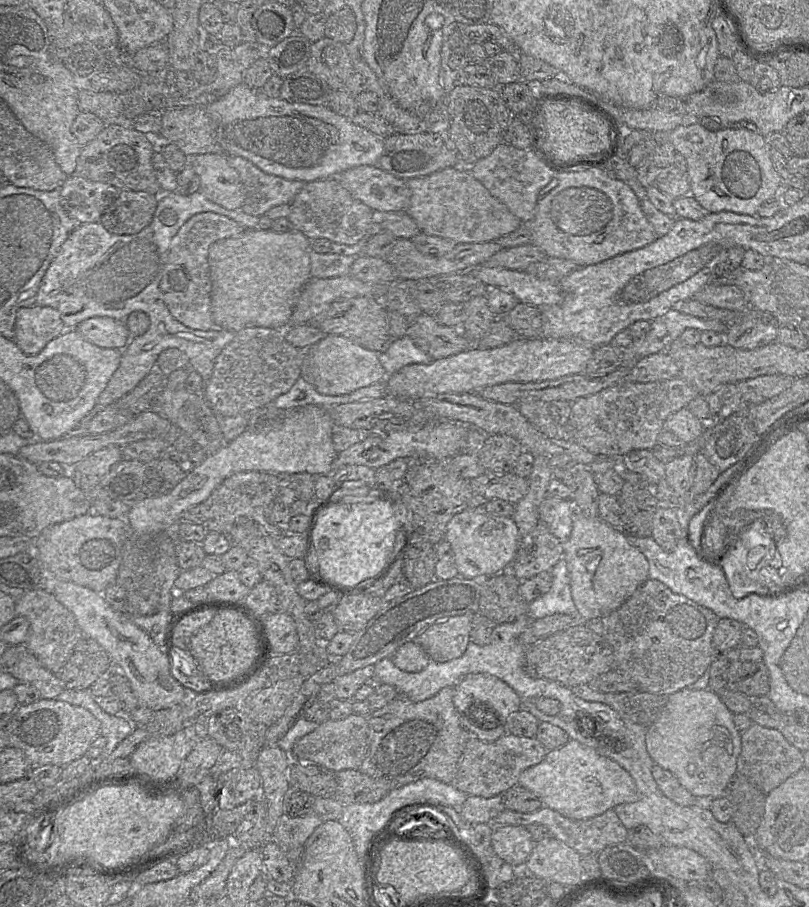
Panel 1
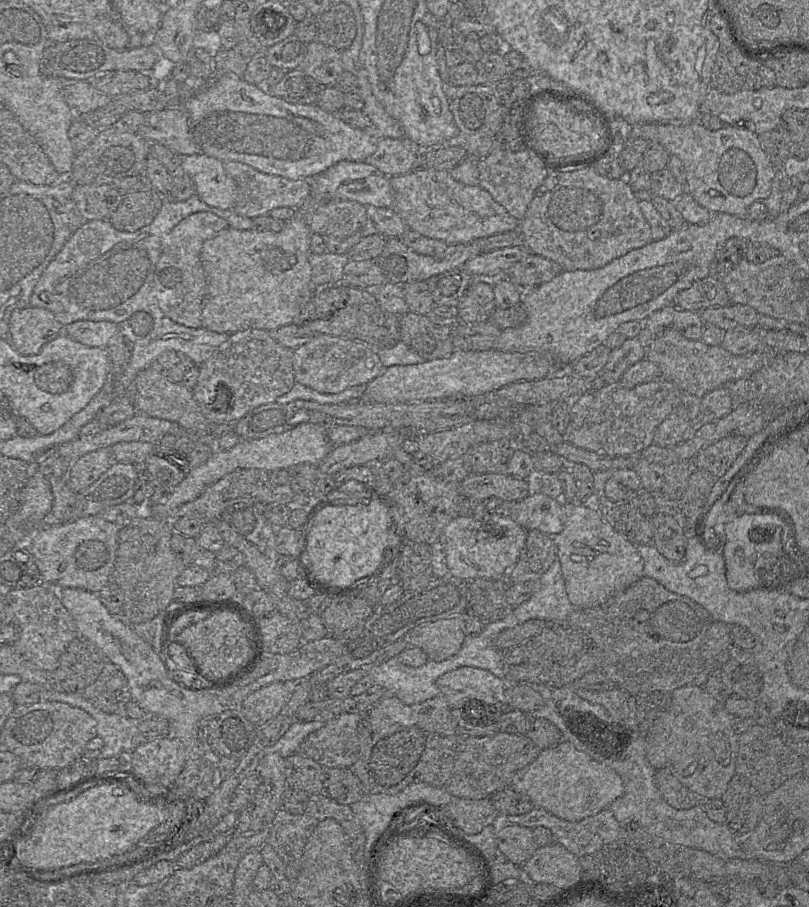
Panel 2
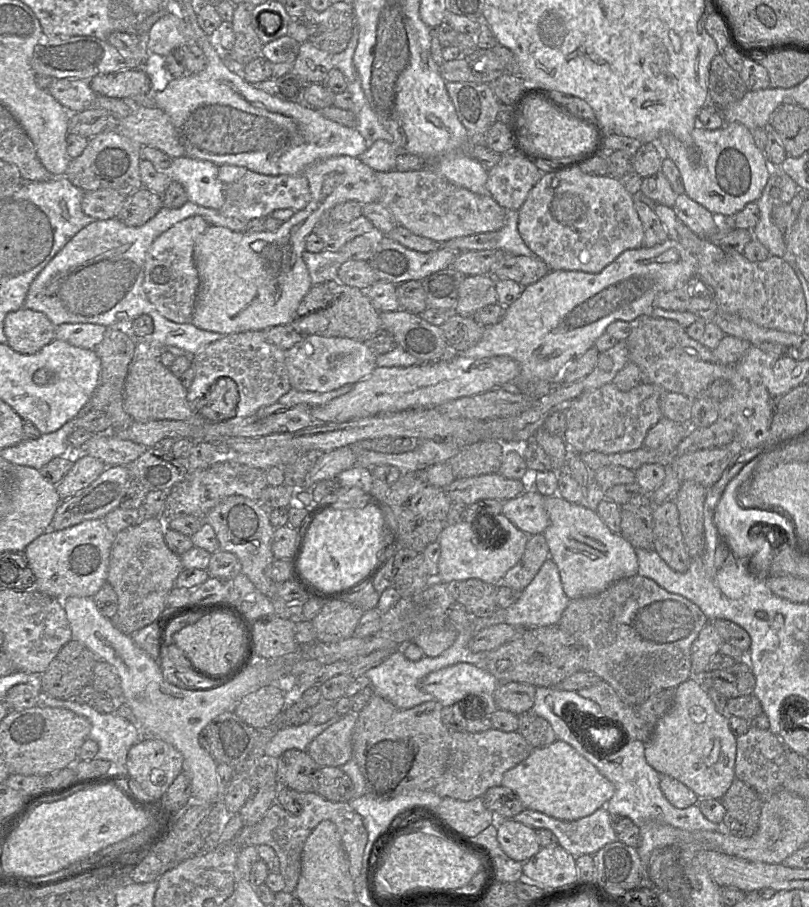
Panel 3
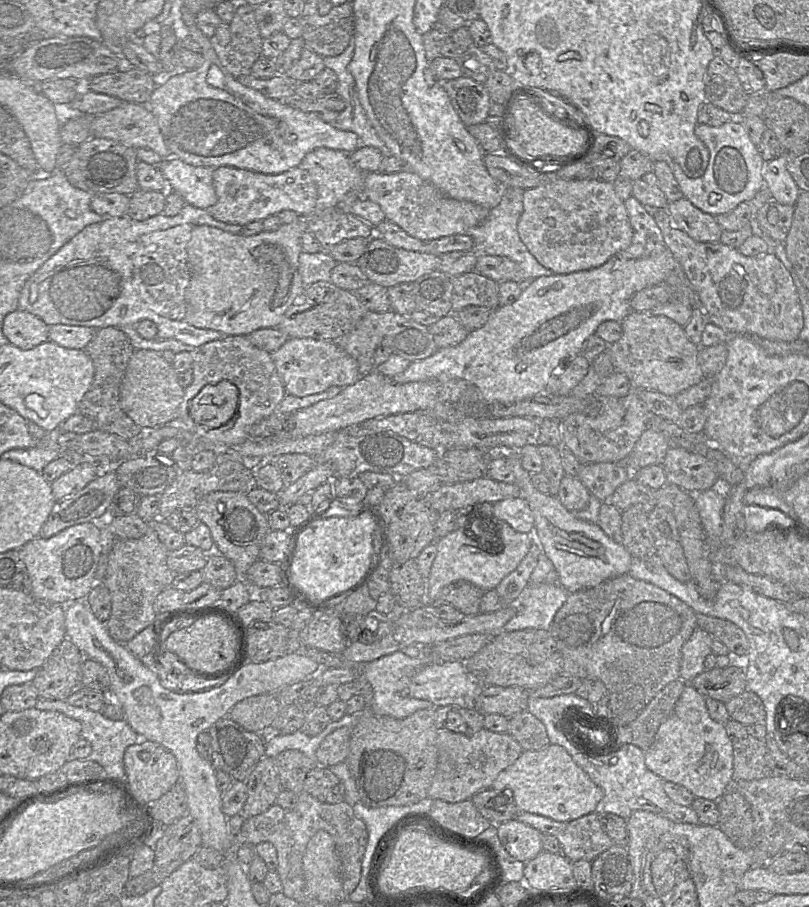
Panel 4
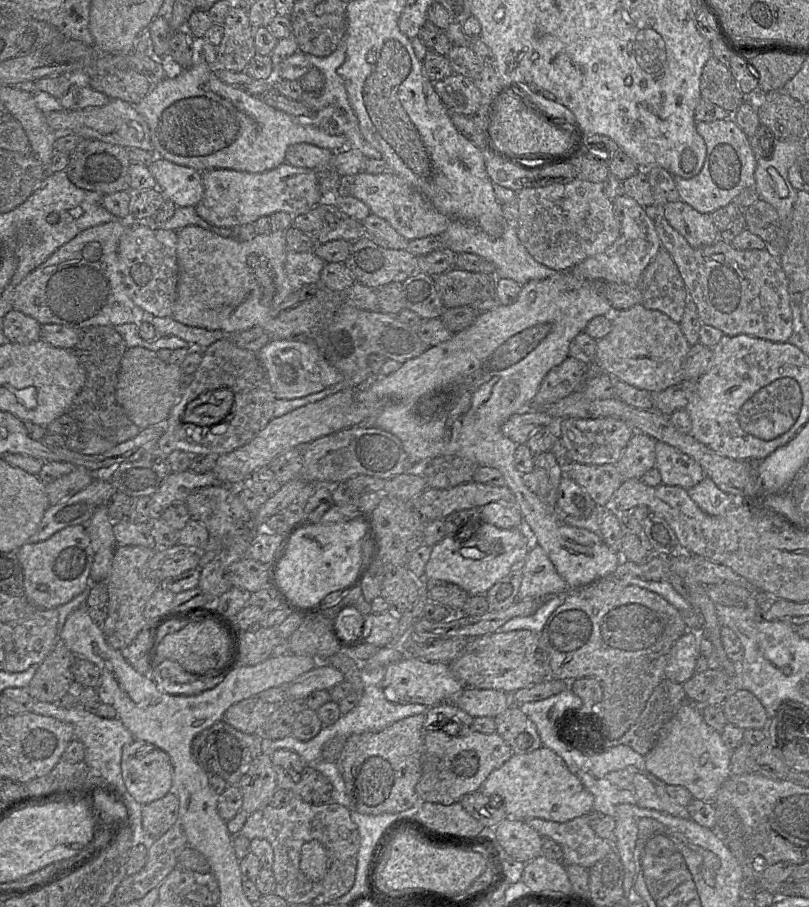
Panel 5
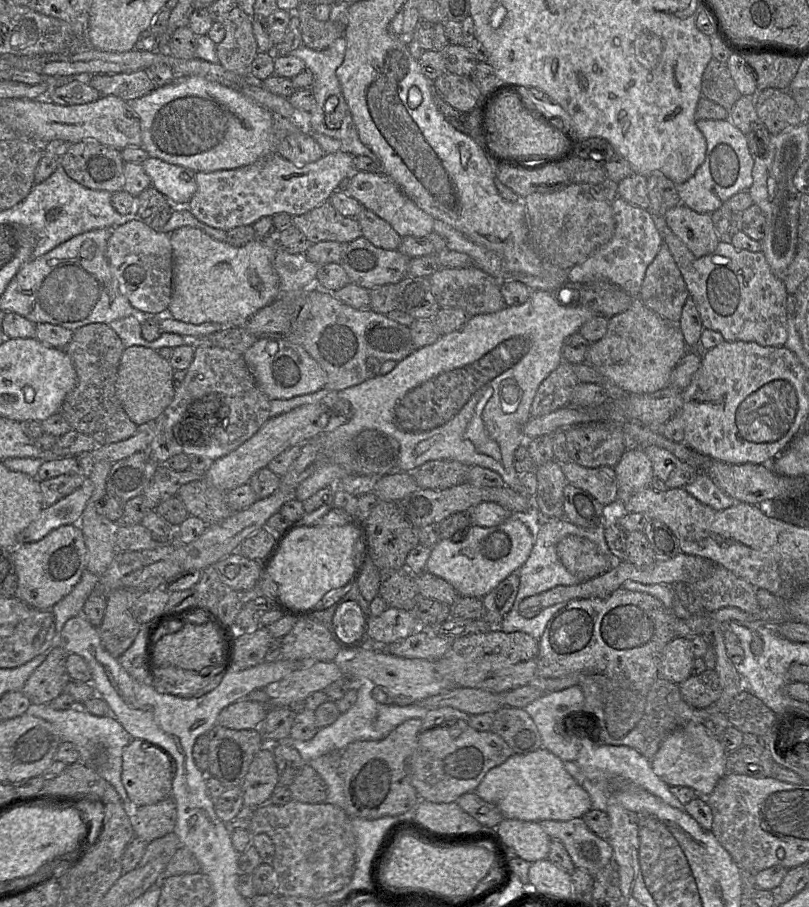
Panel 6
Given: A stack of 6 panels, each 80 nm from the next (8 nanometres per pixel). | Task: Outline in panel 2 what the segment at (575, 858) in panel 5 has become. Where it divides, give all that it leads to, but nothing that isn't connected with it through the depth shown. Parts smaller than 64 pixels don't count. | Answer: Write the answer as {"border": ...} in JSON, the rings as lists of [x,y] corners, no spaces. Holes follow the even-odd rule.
{"border":[[[533,808],[530,812],[522,815],[500,817],[500,822],[518,824],[530,829],[536,827],[548,828],[552,832],[555,842],[564,846],[578,858],[587,854],[595,854],[605,845],[621,840],[621,825],[615,819],[610,808],[605,808],[596,815],[578,822],[560,819],[541,808]]]}

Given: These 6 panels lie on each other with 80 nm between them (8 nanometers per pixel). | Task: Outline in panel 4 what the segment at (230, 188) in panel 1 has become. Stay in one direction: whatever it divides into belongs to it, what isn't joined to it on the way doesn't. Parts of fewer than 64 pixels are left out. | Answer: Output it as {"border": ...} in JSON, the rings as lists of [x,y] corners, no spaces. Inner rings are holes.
{"border":[[[177,157],[165,158],[159,171],[170,190],[180,194],[186,204],[207,209],[217,202],[213,187],[213,169],[192,166]]]}

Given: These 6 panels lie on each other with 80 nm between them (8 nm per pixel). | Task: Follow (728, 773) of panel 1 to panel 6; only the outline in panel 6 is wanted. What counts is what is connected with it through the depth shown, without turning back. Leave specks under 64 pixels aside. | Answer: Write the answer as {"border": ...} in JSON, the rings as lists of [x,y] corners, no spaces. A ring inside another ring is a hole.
{"border":[[[689,722],[669,734],[651,759],[653,772],[669,786],[687,786],[706,798],[728,772],[727,751],[701,722]]]}

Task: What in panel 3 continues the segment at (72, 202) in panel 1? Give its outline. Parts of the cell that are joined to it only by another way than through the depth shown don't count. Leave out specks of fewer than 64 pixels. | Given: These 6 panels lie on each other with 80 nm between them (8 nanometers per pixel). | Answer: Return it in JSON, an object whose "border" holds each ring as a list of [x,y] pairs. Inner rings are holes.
{"border":[[[112,189],[84,192],[81,209],[95,220],[113,219],[122,208],[125,197]]]}

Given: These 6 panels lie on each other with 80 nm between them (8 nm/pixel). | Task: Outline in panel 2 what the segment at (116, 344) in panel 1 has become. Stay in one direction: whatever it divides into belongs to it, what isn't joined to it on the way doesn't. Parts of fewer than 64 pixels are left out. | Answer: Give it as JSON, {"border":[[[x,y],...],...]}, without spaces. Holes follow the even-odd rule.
{"border":[[[79,320],[62,326],[63,334],[90,347],[105,348],[117,333],[117,324],[110,321]]]}

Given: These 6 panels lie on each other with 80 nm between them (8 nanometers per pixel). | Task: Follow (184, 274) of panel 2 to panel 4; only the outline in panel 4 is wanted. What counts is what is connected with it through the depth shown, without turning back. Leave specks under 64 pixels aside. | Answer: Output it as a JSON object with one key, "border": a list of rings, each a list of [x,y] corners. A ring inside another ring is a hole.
{"border":[[[182,224],[147,233],[138,239],[132,254],[133,279],[143,300],[154,312],[172,320],[183,320],[186,313],[185,291],[190,282],[186,247],[193,227]]]}

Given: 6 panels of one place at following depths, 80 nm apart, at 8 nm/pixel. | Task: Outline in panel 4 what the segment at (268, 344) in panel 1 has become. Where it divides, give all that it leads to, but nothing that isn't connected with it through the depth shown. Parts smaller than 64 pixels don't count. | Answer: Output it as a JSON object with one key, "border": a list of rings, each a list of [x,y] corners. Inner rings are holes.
{"border":[[[228,335],[223,339],[207,342],[194,349],[192,382],[184,389],[184,396],[178,408],[178,416],[165,425],[191,433],[213,443],[234,445],[249,438],[250,427],[277,411],[279,403],[286,395],[283,382],[278,375],[271,354],[254,346],[246,336]],[[222,380],[233,383],[238,391],[238,404],[232,418],[224,425],[214,428],[195,422],[189,413],[190,400],[208,385]]]}

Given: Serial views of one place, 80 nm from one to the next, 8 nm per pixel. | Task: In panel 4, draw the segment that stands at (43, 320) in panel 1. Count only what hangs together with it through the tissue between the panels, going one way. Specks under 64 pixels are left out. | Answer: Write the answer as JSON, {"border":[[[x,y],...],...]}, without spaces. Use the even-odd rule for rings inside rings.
{"border":[[[19,309],[5,316],[2,330],[8,342],[22,350],[48,341],[48,326],[39,317]]]}

